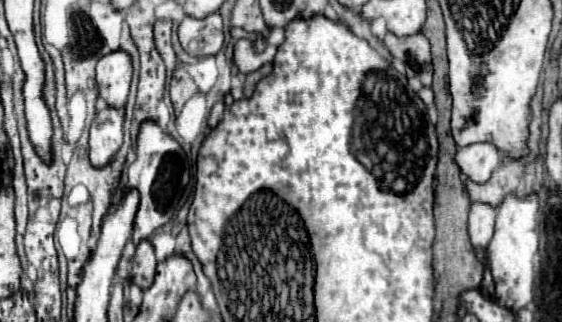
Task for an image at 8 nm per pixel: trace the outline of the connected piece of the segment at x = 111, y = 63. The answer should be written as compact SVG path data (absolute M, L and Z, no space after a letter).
M117 49L109 55L103 55L97 63L97 89L107 105L123 107L129 95L133 75L131 55Z

